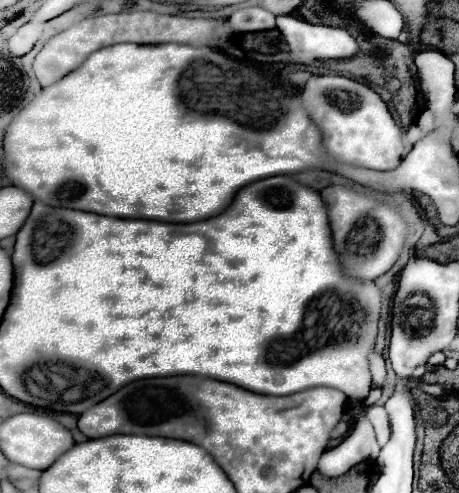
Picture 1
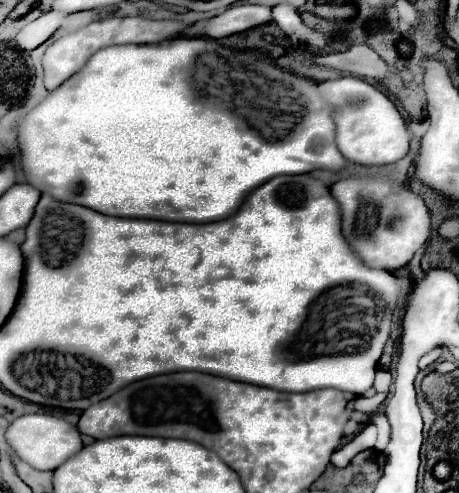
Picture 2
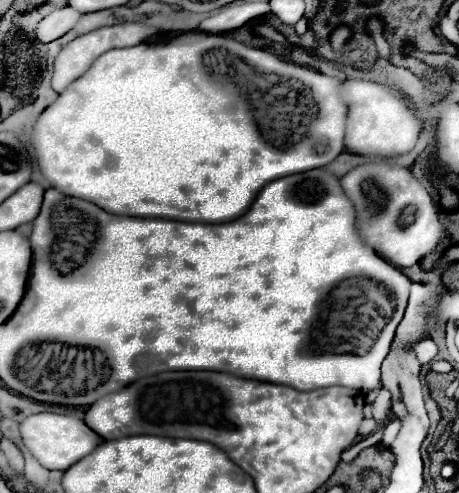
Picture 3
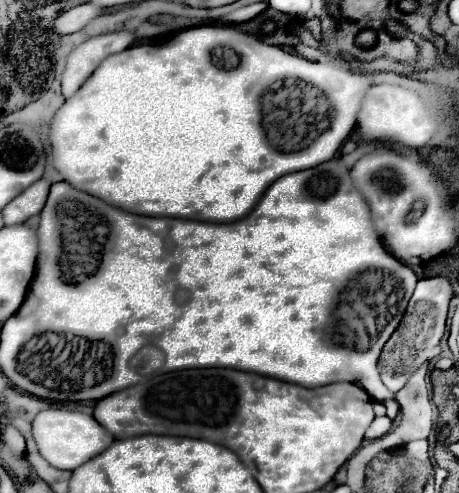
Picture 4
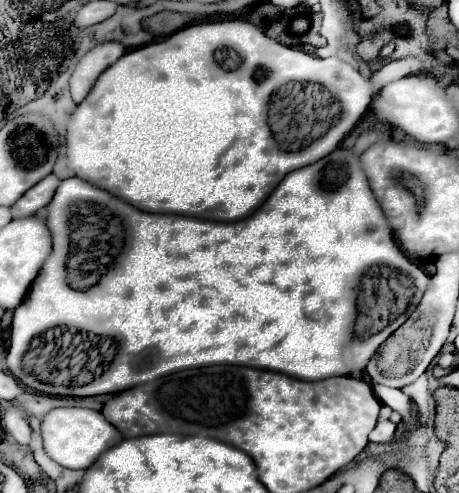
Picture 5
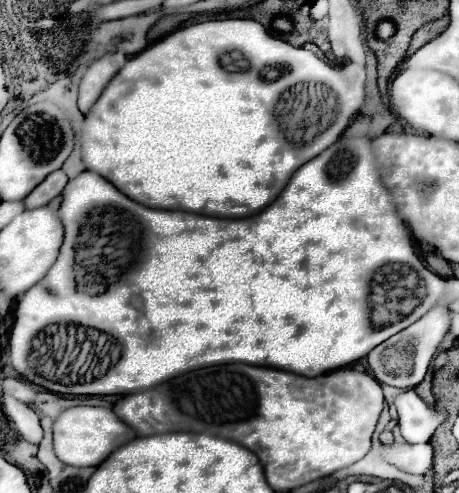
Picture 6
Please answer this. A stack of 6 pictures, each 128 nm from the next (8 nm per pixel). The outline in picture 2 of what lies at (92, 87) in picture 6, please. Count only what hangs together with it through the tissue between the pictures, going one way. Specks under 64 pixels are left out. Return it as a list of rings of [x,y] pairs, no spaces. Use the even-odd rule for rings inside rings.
[[[128,16],[128,18],[104,18],[98,22],[92,22],[76,32],[70,32],[62,38],[58,38],[54,44],[50,44],[42,56],[42,68],[44,68],[44,86],[48,90],[58,88],[64,80],[68,80],[72,74],[76,74],[92,56],[92,52],[98,52],[100,48],[108,44],[154,44],[168,38],[176,38],[184,32],[184,24],[178,20],[148,20],[142,16]]]

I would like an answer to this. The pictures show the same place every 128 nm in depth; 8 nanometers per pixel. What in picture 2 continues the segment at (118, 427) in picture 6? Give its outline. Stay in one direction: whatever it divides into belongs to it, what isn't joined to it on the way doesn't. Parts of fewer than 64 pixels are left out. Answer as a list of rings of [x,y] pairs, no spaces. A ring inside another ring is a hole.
[[[24,414],[6,428],[4,436],[14,454],[36,470],[56,470],[68,456],[74,456],[82,448],[78,428],[52,414]]]

